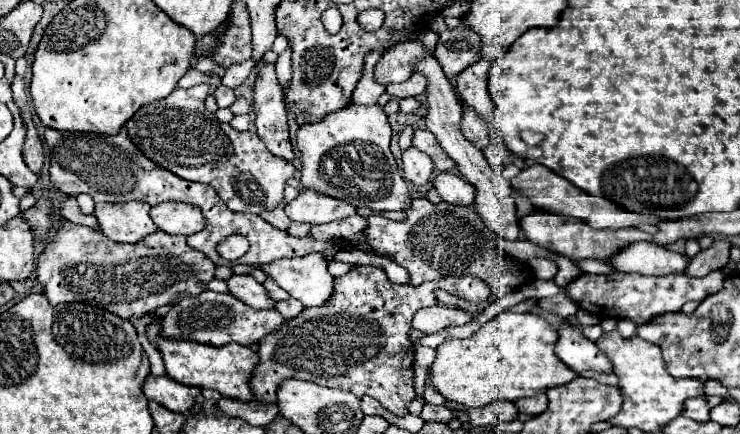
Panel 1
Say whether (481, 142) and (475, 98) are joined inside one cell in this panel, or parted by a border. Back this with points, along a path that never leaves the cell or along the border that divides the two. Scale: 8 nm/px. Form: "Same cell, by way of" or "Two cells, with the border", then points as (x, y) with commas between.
Two cells, with the border (463, 105), (473, 108), (475, 113), (484, 122), (493, 127)

